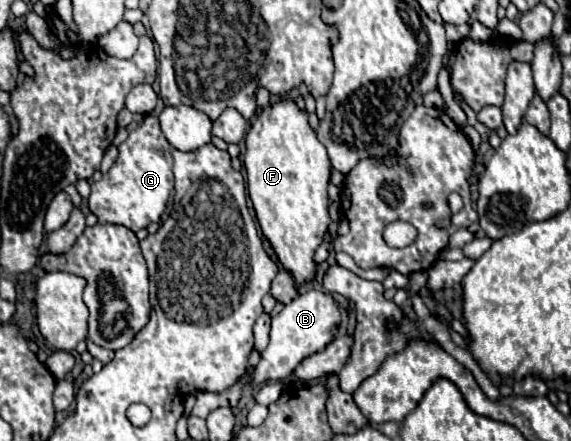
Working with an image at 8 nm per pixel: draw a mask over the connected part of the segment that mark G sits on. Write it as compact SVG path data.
M146 115L142 125L128 133L128 139L118 145L118 157L110 171L96 183L92 183L92 195L88 199L90 211L98 217L98 223L124 225L130 231L140 231L148 223L158 223L166 209L168 195L174 187L172 155L166 137L160 131L158 117Z

